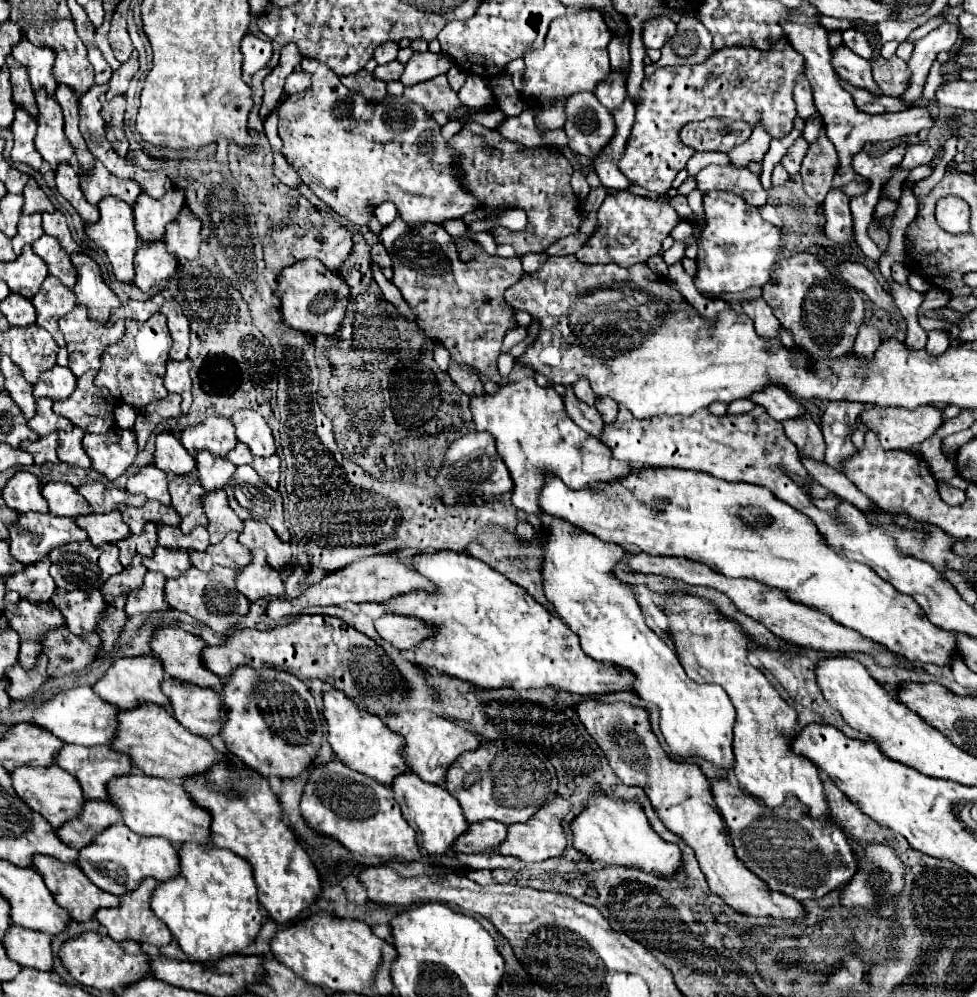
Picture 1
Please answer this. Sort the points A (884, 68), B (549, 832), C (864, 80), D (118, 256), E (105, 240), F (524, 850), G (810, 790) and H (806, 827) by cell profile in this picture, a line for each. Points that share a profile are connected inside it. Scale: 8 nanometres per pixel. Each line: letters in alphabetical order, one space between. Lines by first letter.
A
B F
C
D E
G
H

